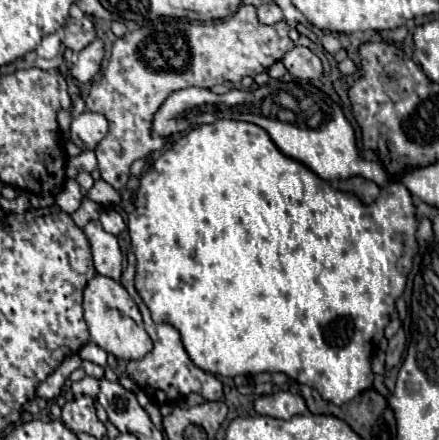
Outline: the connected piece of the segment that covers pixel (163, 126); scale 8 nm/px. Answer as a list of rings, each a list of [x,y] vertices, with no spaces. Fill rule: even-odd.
[[[270,79],[268,85],[262,85],[258,89],[232,89],[224,95],[216,95],[200,87],[186,87],[168,95],[168,99],[160,105],[160,111],[156,111],[152,119],[152,135],[176,137],[186,133],[190,125],[214,123],[218,119],[248,121],[266,129],[284,155],[302,161],[324,181],[360,175],[380,187],[389,183],[387,172],[380,162],[360,157],[354,129],[342,113],[340,105],[336,105],[324,91],[316,89],[310,83],[286,83]]]

